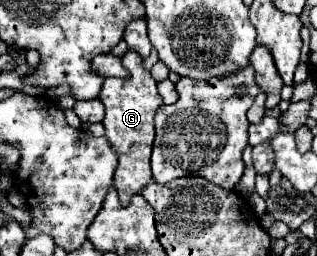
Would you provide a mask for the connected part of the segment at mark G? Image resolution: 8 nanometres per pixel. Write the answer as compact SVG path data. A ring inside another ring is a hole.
M128 49L122 57L122 65L130 71L128 79L108 79L102 85L100 101L106 107L106 115L102 119L102 125L106 129L106 137L110 139L110 145L118 153L118 167L114 171L114 187L118 189L120 203L128 205L130 197L140 193L140 189L148 183L152 183L152 169L150 157L152 143L154 143L154 113L162 105L162 97L156 91L156 81L142 67L142 57Z

